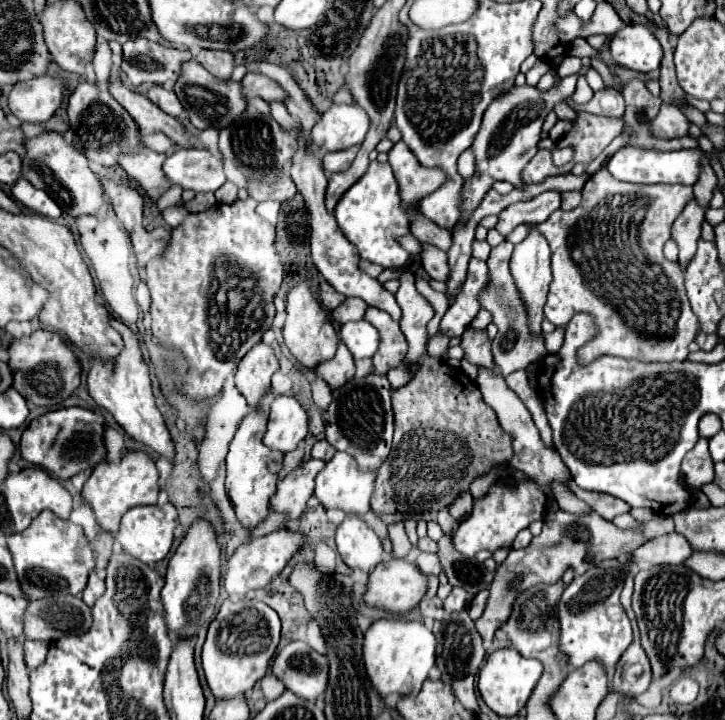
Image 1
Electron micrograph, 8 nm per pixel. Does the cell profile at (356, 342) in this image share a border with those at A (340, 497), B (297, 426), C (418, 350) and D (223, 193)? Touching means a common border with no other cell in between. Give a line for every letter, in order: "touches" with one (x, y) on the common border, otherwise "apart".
A: apart
B: apart
C: apart
D: apart

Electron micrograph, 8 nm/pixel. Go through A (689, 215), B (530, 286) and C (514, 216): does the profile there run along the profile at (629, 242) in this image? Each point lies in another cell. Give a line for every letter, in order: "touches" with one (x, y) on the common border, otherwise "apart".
A: touches (677, 217)
B: touches (549, 266)
C: touches (547, 217)

